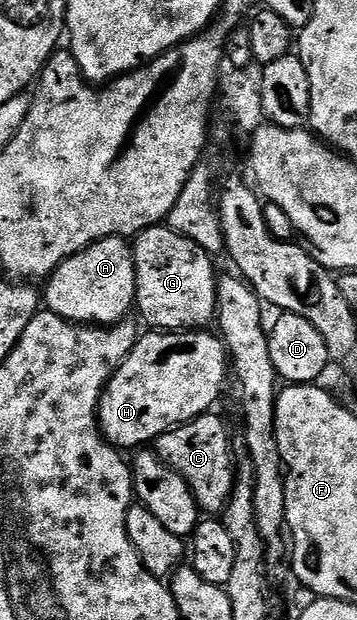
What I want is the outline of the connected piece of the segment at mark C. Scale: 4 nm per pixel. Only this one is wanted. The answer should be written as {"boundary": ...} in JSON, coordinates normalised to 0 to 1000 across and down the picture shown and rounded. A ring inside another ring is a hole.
{"boundary":[[[602,663],[566,666],[529,682],[457,698],[429,715],[429,724],[476,756],[518,773],[571,829],[622,829],[647,803],[664,744],[655,735],[647,739],[647,698]]]}

